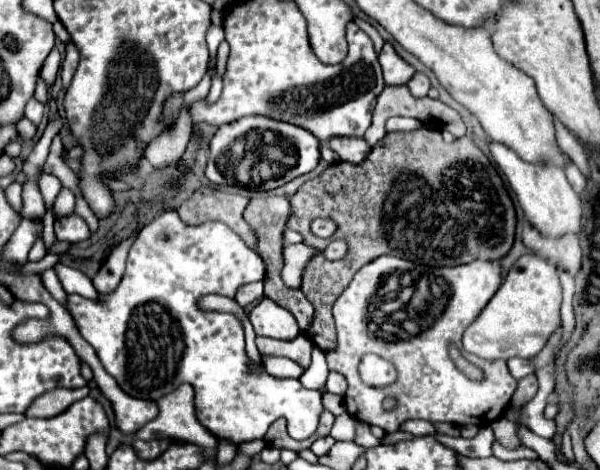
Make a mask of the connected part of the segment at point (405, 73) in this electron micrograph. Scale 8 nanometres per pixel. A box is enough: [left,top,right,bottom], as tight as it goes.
[379,43,415,85]

